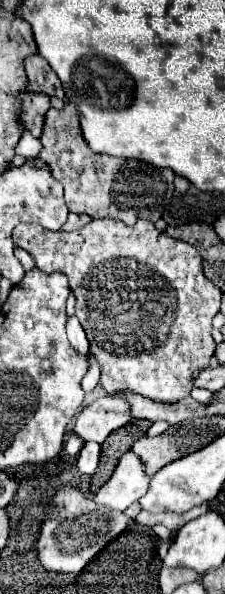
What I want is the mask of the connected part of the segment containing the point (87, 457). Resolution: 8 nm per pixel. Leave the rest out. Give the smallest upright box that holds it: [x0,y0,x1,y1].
[78,443,100,475]

